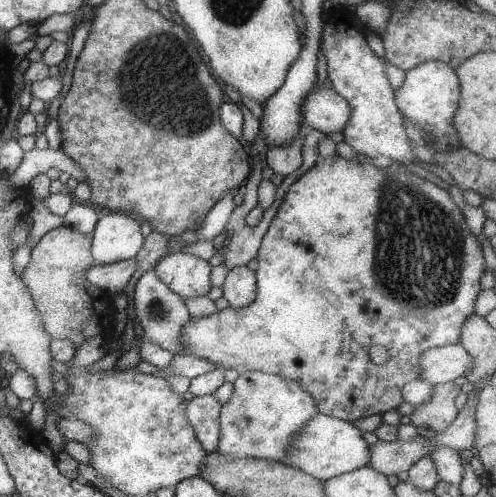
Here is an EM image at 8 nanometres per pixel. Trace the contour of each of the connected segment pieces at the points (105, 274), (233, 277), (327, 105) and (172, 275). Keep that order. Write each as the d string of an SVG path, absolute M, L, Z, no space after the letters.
M135 257L108 265L94 264L87 273L87 280L102 291L115 294L123 291L130 278L138 271L139 265Z
M246 265L228 270L223 284L224 297L232 307L246 307L255 302L258 294L258 276Z
M333 89L308 94L303 107L303 124L324 132L342 133L351 121L351 104Z
M184 252L164 256L153 268L157 278L170 288L172 293L182 299L208 295L210 282L210 264L202 258Z

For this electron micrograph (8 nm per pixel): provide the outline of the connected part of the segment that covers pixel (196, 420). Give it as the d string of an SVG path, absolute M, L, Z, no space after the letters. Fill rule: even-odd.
M214 395L194 397L187 404L187 419L207 453L216 452L219 446L219 417L222 406Z

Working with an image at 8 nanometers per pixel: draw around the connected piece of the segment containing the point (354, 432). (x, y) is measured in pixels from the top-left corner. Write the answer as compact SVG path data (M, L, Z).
M318 414L295 441L293 450L283 461L320 481L353 472L371 462L371 446L364 440L363 433L352 423L327 415Z

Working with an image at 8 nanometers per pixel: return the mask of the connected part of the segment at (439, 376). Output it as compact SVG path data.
M461 343L435 347L423 354L423 378L434 385L454 382L472 369L473 359Z

